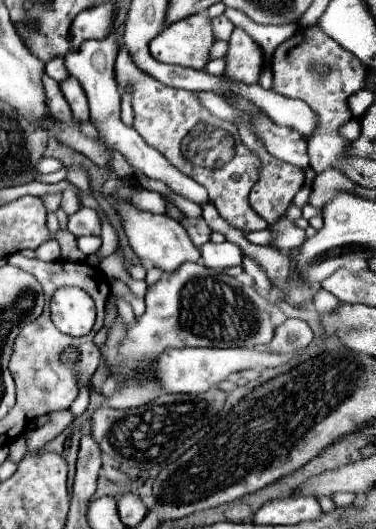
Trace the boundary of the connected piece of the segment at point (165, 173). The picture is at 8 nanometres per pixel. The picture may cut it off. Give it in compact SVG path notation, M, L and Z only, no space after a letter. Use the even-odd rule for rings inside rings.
M111 31L111 35L107 39L103 39L103 41L85 41L79 51L65 55L65 65L67 65L69 73L81 83L81 87L83 87L87 99L89 99L91 121L97 127L101 141L105 143L107 149L115 149L115 151L123 153L123 157L129 161L129 165L143 171L147 177L167 183L175 193L191 199L191 201L195 201L199 205L209 201L209 197L205 193L205 187L201 187L193 179L185 177L179 169L173 169L173 165L157 149L145 145L141 135L137 135L137 131L133 127L127 127L121 121L121 117L119 117L119 113L121 113L121 93L119 93L119 87L117 87L115 75L113 75L115 57L117 57L117 47L115 47L113 31Z

